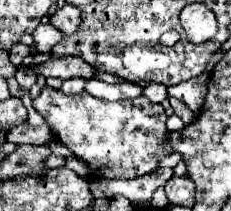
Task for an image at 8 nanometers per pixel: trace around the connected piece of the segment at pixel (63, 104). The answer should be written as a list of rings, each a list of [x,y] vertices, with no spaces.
[[[45,86],[33,100],[33,108],[47,120],[55,138],[85,162],[93,178],[131,180],[157,170],[159,160],[171,154],[165,108],[153,104],[147,96],[109,102],[93,98],[87,92],[65,94],[63,90]]]

